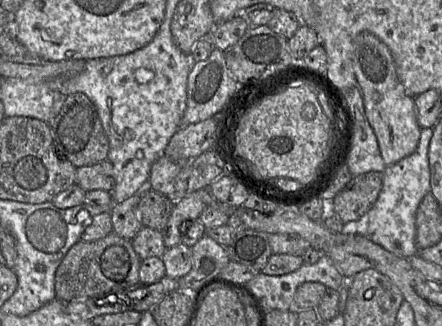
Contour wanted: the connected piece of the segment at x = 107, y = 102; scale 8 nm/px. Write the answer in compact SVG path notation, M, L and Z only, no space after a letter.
M163 19L151 42L132 53L86 60L82 72L64 80L29 83L40 87L49 87L66 96L83 93L94 104L109 141L107 160L113 165L115 184L108 192L113 198L114 205L133 196L149 179L151 164L163 154L171 137L182 126L182 117L186 108L187 80L192 60L190 54L183 53L173 41L170 29L171 21Z

